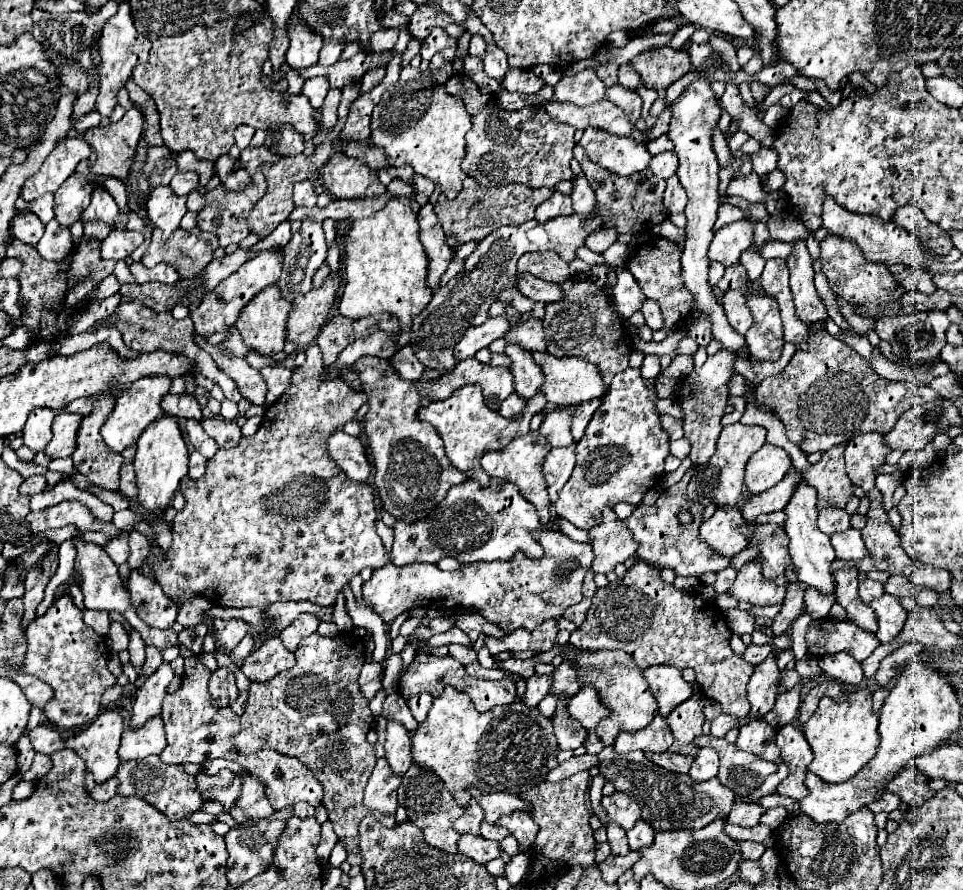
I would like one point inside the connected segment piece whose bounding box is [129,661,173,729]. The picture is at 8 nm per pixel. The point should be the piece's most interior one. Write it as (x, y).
(149, 699)

